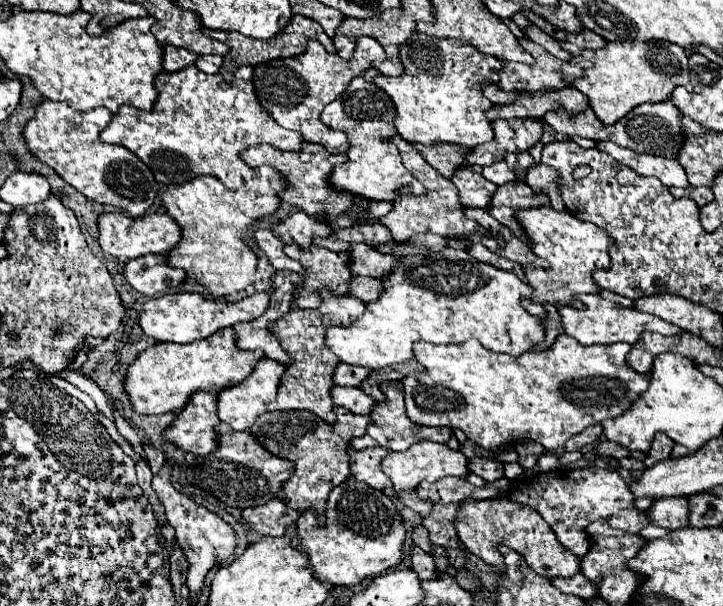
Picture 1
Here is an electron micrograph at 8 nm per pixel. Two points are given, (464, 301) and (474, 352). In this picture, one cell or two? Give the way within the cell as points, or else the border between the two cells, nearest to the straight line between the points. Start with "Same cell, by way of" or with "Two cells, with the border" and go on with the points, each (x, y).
Two cells, with the border (432, 343), (433, 345), (448, 345), (464, 343), (468, 340), (477, 340), (483, 347), (491, 351), (514, 356)

